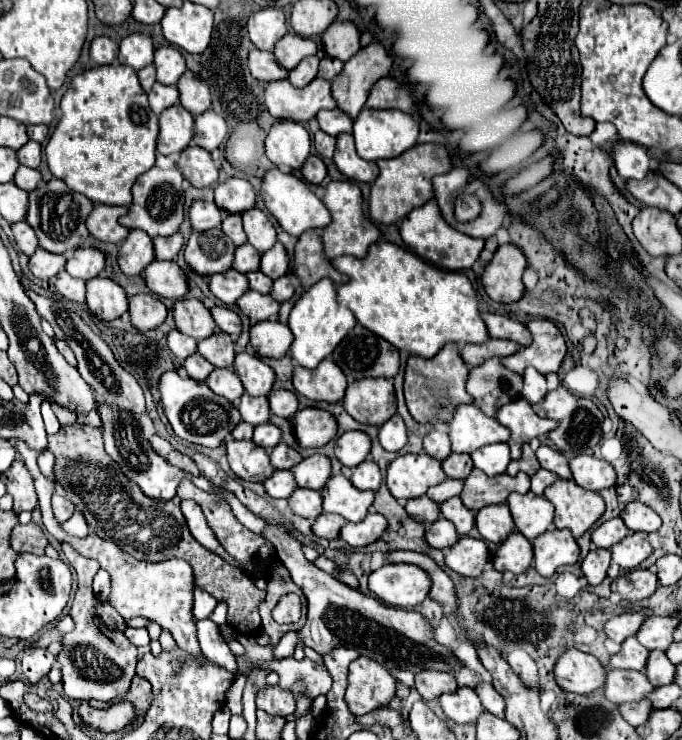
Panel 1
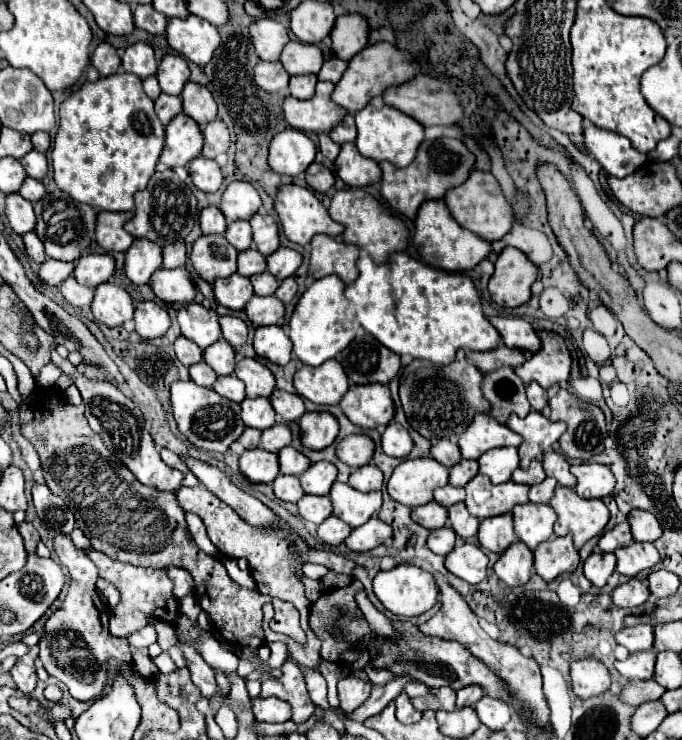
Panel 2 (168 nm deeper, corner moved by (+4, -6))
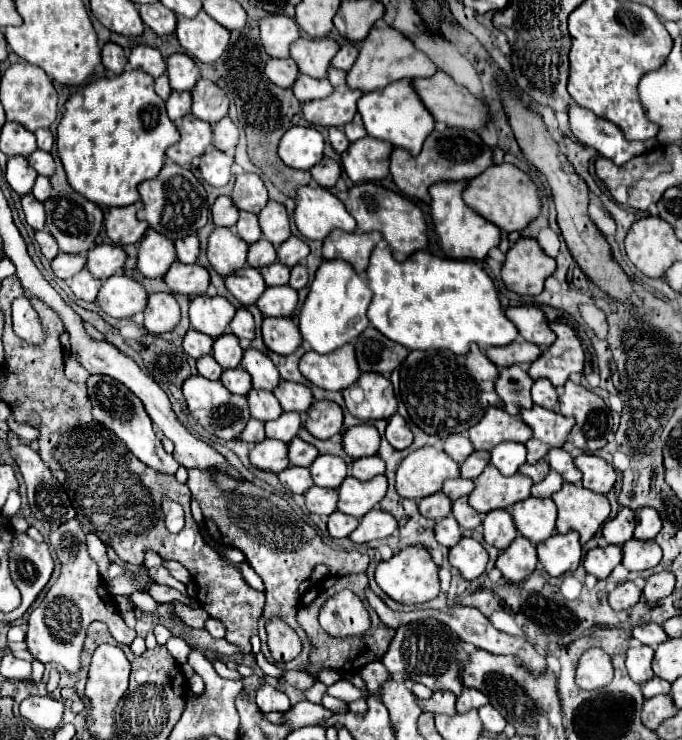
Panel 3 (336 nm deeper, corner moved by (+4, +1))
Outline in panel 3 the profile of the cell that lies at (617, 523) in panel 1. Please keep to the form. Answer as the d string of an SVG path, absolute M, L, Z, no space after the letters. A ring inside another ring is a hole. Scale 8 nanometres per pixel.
M621 509L615 519L609 519L603 525L603 537L611 545L623 545L633 537L635 529L635 513L631 509Z

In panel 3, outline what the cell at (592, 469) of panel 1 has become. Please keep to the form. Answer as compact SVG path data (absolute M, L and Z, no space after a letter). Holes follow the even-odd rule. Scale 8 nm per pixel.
M583 453L575 457L575 467L583 473L583 487L591 489L593 493L607 493L609 489L613 489L615 469L605 459Z

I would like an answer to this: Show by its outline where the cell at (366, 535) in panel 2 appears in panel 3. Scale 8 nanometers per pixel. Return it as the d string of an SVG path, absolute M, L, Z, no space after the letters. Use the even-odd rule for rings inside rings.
M373 509L359 521L359 527L349 535L349 539L353 543L361 545L361 543L369 543L373 539L389 537L395 529L397 529L397 521L393 515L389 515L381 509Z

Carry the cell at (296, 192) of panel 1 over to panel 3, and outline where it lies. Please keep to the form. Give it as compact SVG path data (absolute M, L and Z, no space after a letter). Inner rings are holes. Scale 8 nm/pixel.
M305 185L305 187L297 189L293 219L305 239L325 239L329 235L329 231L333 231L333 229L355 231L355 219L347 213L345 205L333 193L329 193L327 189L319 187L319 185Z

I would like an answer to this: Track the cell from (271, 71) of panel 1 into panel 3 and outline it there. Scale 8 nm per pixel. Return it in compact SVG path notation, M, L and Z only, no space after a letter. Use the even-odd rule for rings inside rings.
M269 59L265 65L265 75L277 87L291 87L299 75L299 69L293 59Z

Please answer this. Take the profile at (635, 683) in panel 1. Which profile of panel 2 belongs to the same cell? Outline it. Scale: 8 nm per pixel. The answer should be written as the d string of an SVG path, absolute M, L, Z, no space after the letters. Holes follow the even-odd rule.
M633 680L629 686L621 690L621 698L633 706L641 706L643 702L653 702L663 696L665 688L659 686L655 680Z

